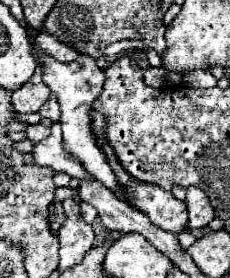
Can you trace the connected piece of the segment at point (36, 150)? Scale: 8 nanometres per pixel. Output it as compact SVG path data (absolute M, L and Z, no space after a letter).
M52 123L51 134L47 139L35 143L33 147L33 159L35 163L47 165L53 171L63 171L69 173L75 179L93 179L89 177L89 173L83 169L81 163L77 163L77 159L73 155L69 155L63 145L61 145L61 125Z

